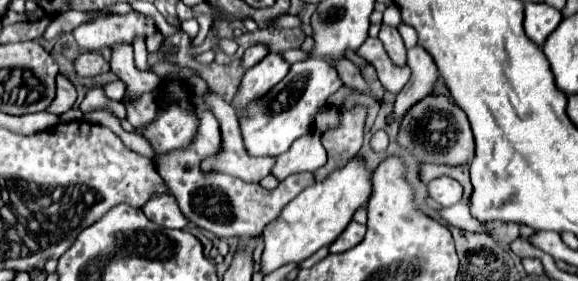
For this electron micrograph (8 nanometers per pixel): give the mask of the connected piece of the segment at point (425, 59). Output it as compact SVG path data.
M414 46L408 50L406 64L412 68L412 78L402 88L402 92L396 96L394 110L386 118L386 124L392 124L392 120L400 120L408 112L408 108L412 108L412 104L416 104L422 96L428 96L436 84L438 68L432 56L422 46Z

